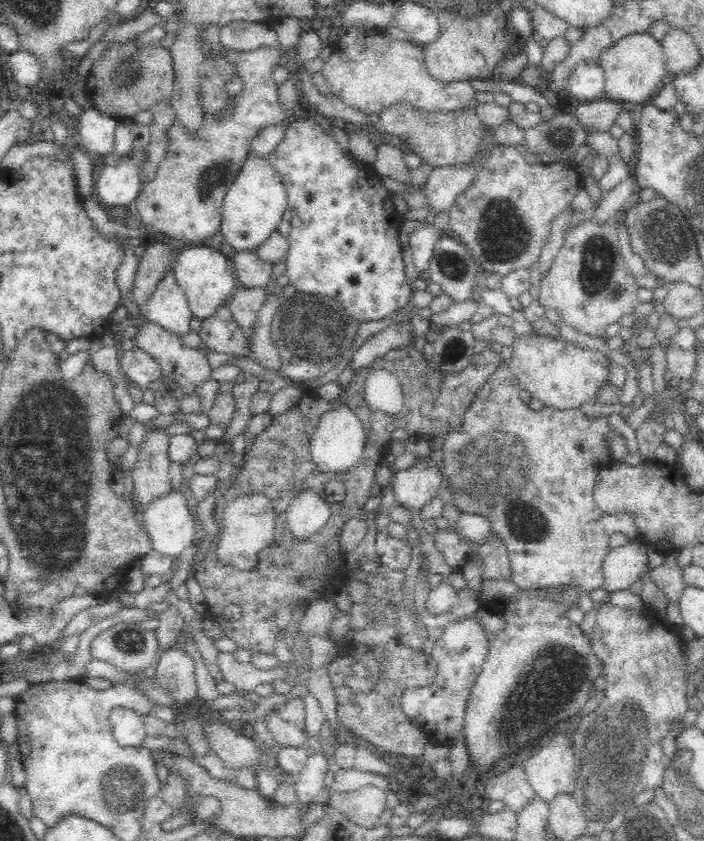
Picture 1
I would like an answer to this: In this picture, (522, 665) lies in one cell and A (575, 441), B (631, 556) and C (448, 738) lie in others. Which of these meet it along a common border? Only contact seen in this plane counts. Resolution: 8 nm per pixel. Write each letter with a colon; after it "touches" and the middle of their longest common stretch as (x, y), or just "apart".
A: touches (571, 584)
B: apart
C: touches (475, 678)

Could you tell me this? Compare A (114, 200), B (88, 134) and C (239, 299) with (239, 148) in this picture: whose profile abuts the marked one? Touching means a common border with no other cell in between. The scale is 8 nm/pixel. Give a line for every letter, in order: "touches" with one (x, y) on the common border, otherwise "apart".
A: touches (137, 193)
B: apart
C: apart

